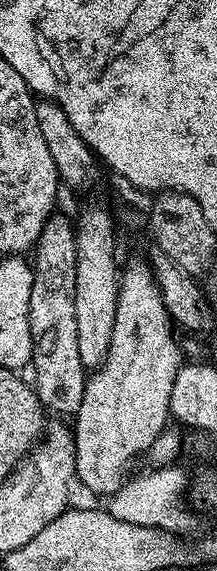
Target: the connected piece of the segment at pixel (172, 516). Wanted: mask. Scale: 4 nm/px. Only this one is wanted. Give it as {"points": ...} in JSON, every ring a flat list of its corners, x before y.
{"points":[[157,466,152,470,154,472,145,472,138,480,130,479,114,496,108,497,107,511,115,518,119,518,119,522,185,534,192,526,193,518,187,507,187,480,185,484,184,474,177,466]]}

